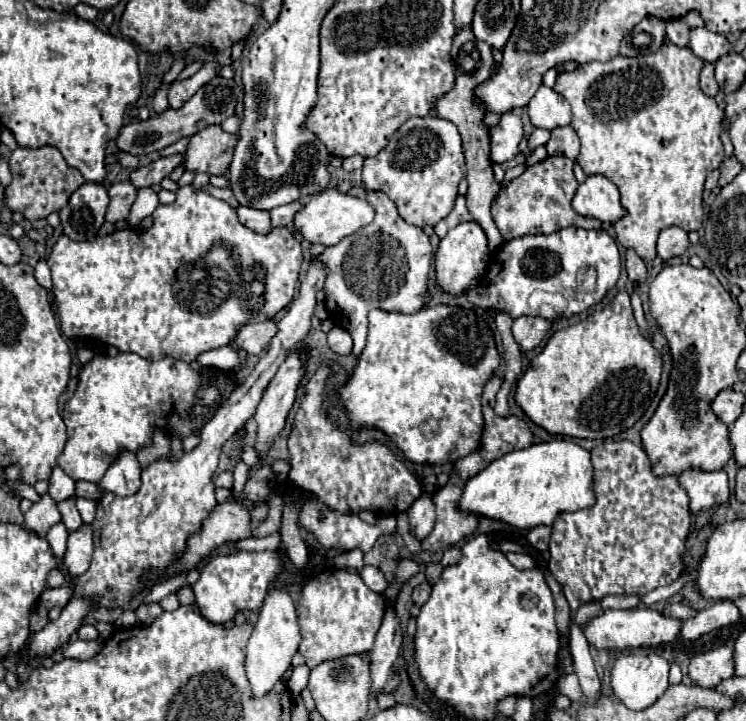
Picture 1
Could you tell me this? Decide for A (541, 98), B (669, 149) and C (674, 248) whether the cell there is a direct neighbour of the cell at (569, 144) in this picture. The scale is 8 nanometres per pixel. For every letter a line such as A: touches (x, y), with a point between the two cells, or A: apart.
A: touches (561, 126)
B: touches (579, 141)
C: apart

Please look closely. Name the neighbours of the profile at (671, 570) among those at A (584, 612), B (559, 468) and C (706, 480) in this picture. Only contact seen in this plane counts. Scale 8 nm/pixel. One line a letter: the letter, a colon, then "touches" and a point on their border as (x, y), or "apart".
A: touches (586, 603)
B: touches (593, 488)
C: touches (686, 493)

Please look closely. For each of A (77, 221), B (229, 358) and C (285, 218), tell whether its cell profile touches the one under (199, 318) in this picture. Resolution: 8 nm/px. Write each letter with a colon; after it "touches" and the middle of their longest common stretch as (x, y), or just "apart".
A: touches (75, 239)
B: touches (212, 349)
C: touches (284, 227)

